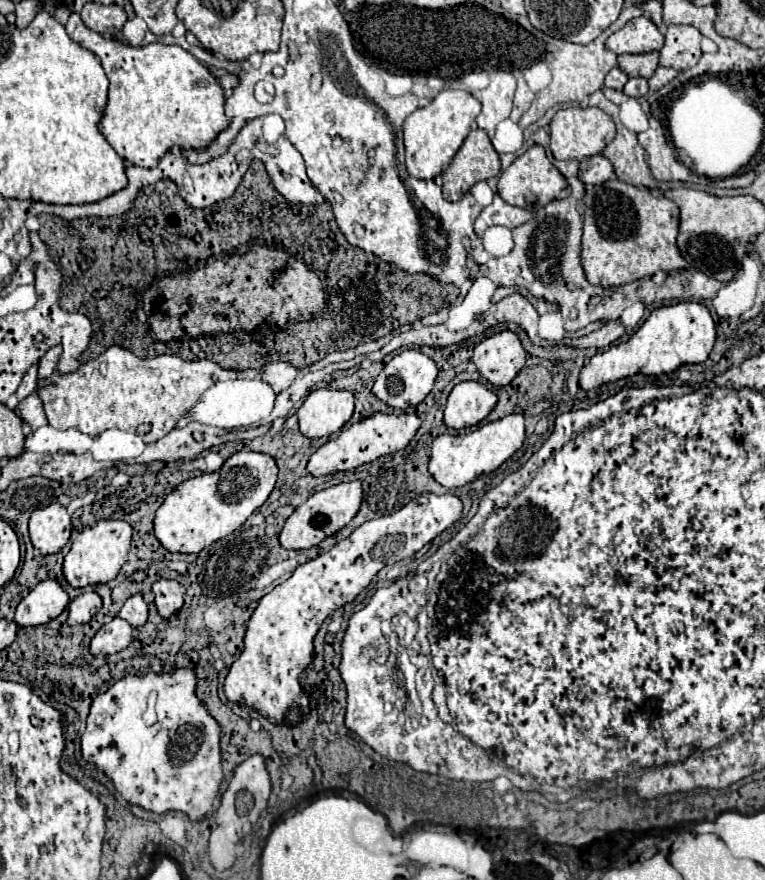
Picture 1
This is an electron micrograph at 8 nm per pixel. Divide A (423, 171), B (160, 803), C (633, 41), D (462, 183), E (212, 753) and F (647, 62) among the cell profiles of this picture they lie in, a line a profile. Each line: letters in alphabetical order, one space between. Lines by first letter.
A
B E
C
D
F

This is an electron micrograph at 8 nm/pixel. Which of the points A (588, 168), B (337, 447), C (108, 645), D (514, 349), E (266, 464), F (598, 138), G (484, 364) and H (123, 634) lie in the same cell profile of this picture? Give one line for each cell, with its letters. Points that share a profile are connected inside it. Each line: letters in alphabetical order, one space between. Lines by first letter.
A
B
C H
D G
E
F

